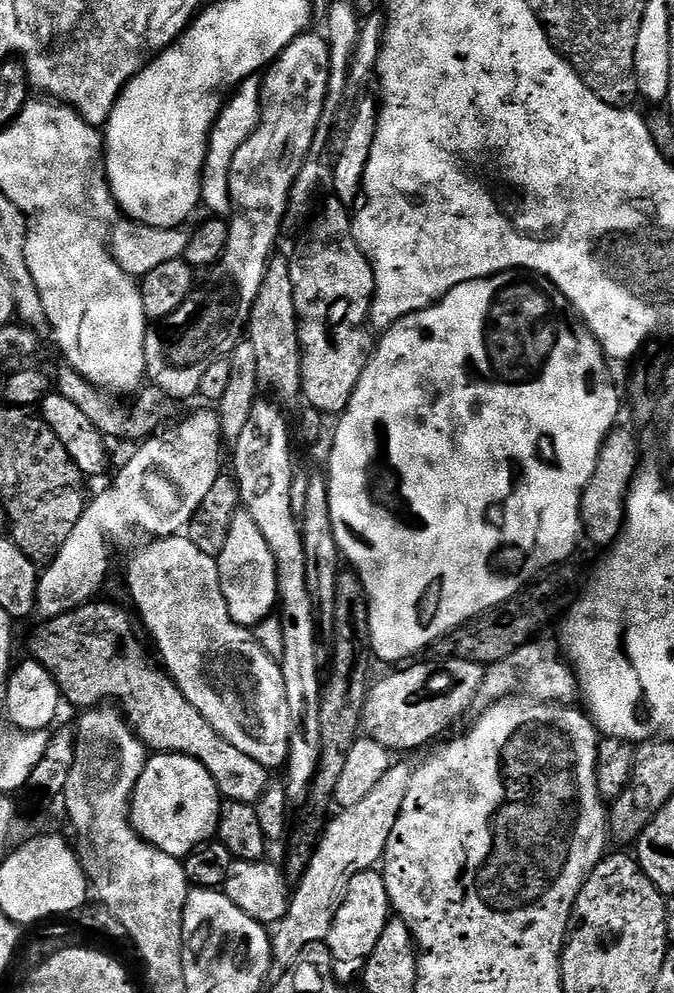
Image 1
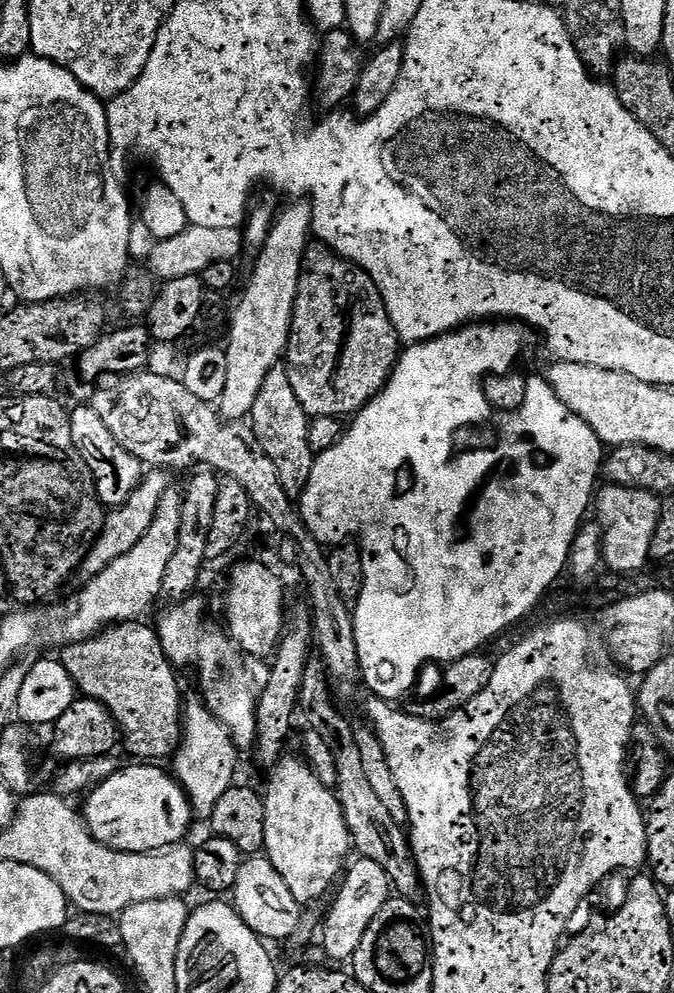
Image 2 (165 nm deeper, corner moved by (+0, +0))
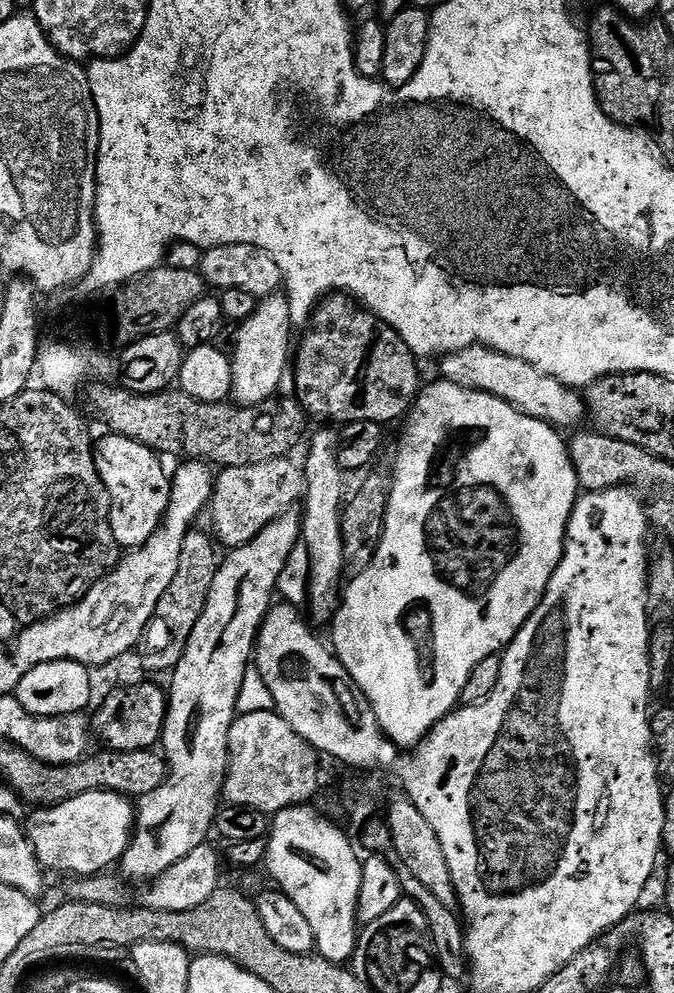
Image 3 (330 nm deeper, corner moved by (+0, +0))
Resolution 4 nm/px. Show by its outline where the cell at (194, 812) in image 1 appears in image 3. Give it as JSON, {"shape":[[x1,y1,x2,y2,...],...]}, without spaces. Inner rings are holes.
{"shape":[[87,792,86,794,78,794,78,798,70,798,63,800,61,804,53,804,51,806,40,806,35,809,36,812,32,817,29,815,26,820,26,831,28,833,28,841,32,843,34,854,38,858,38,862,46,870,52,868,56,872,69,872,69,877,83,878,86,876,98,876,109,871,111,864,119,865,124,858,124,851,128,849,129,842,132,841,132,833,136,823,136,813,134,811,134,804,127,796,120,796,117,792]]}

